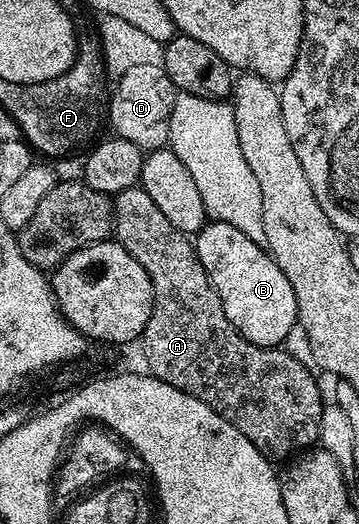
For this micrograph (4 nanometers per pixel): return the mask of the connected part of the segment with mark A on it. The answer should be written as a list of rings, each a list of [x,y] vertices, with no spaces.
[[[136,186],[121,190],[113,197],[113,203],[114,239],[125,246],[137,262],[141,262],[149,274],[155,295],[155,307],[151,309],[151,317],[141,337],[143,356],[147,359],[146,371],[161,382],[205,402],[205,406],[237,426],[237,430],[241,430],[241,434],[257,446],[259,453],[272,462],[286,461],[292,454],[310,449],[319,440],[321,414],[325,407],[325,399],[315,381],[316,373],[301,366],[301,362],[297,362],[297,358],[290,356],[282,347],[257,346],[232,326],[229,318],[225,318],[225,306],[221,306],[221,298],[217,298],[217,290],[211,285],[205,266],[201,266],[197,258],[192,237],[177,230],[161,214],[160,207],[149,198],[144,188]]]

